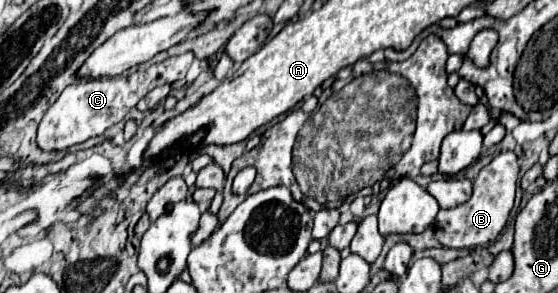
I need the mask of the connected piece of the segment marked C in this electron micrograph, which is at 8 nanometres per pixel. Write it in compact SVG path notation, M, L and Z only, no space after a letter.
M193 52L167 58L159 64L149 68L141 68L135 74L123 74L119 78L97 78L97 80L83 80L79 84L71 84L63 90L59 100L45 112L39 130L37 130L37 146L45 152L67 150L69 146L81 144L87 138L103 134L107 128L121 122L137 102L149 94L153 88L171 84L175 80L183 80L189 66L193 62Z

